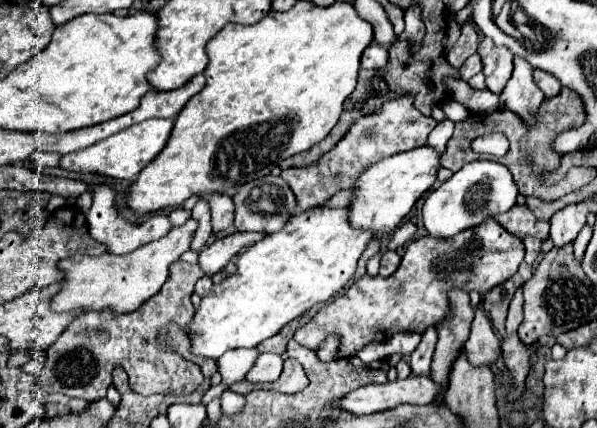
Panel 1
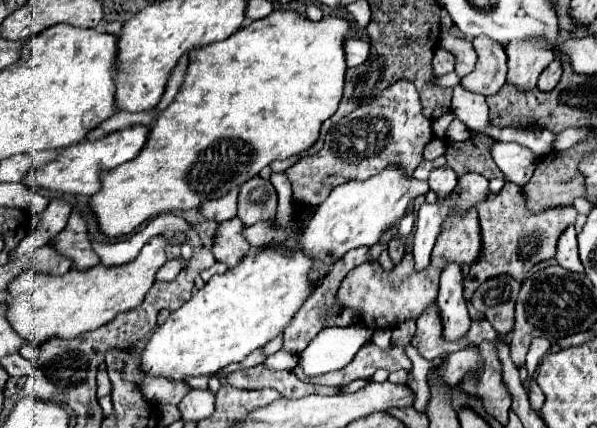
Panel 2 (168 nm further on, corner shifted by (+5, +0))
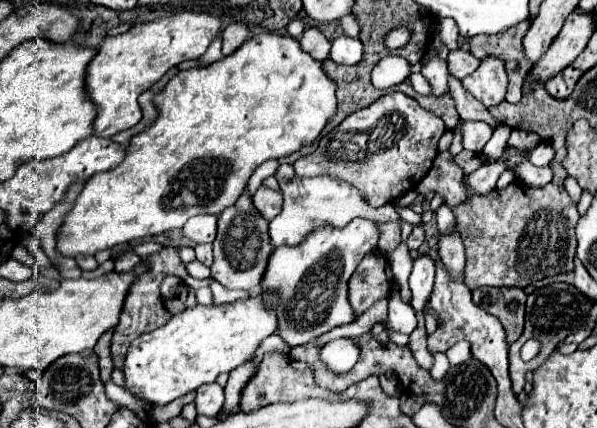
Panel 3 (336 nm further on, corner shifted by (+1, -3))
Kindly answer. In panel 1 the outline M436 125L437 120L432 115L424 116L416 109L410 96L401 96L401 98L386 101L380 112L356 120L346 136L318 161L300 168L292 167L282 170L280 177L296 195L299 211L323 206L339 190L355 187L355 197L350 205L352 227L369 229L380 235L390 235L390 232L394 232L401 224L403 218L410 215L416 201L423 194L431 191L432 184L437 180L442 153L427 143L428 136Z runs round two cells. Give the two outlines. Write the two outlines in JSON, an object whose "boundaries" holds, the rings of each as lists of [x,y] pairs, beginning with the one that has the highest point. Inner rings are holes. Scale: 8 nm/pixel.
{"boundaries":[[[[410,96],[386,101],[380,112],[356,120],[346,136],[318,161],[300,168],[282,170],[280,177],[296,195],[299,211],[323,206],[339,190],[355,187],[361,173],[364,173],[365,169],[370,168],[372,164],[388,156],[425,146],[429,134],[436,125],[437,120],[432,115],[424,116],[416,109]]],[[[426,143],[423,147],[388,156],[365,169],[356,181],[355,197],[351,200],[352,227],[369,229],[380,235],[394,232],[403,218],[410,215],[416,201],[431,191],[441,168],[441,158],[442,153]]]]}

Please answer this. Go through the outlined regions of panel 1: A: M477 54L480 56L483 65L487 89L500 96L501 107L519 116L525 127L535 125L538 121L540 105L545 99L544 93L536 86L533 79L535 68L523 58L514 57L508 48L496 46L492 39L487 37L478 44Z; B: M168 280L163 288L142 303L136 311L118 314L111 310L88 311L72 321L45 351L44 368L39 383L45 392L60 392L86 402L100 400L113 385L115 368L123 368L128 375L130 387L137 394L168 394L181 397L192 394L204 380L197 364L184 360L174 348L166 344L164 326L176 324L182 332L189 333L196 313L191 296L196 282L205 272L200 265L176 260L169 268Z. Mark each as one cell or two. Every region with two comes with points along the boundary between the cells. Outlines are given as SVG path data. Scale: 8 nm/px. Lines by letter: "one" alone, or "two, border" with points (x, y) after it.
A: two, border (515, 57), (512, 60), (511, 76), (503, 85), (499, 95)
B: one

